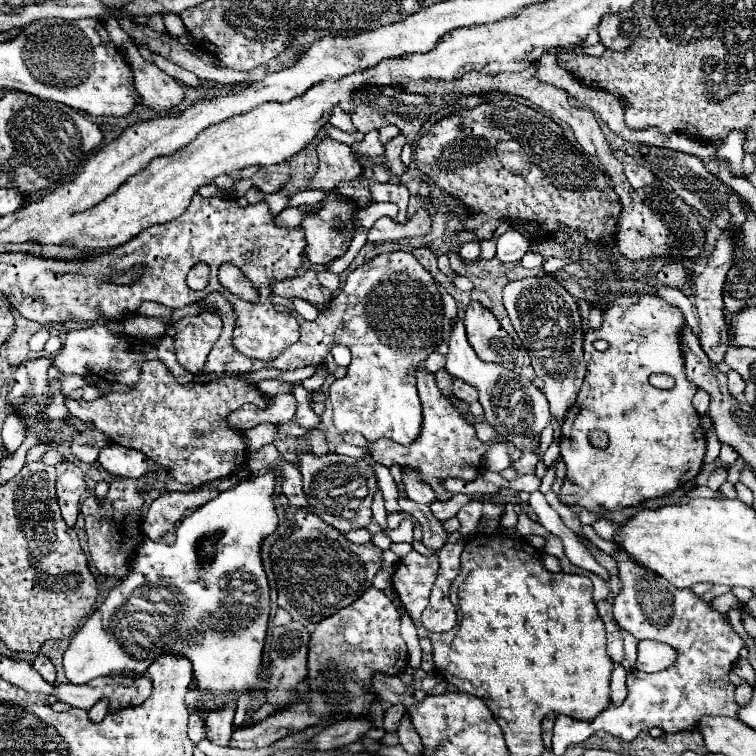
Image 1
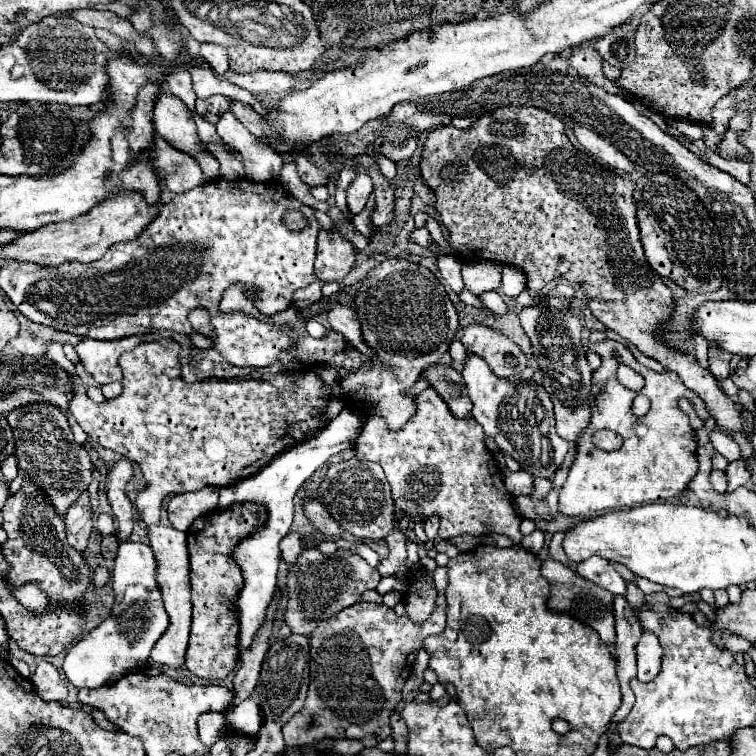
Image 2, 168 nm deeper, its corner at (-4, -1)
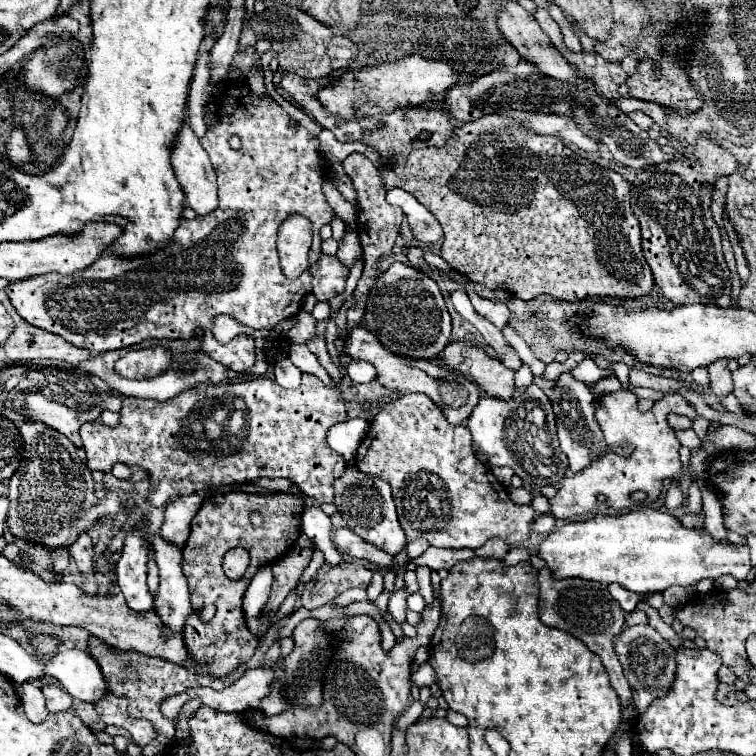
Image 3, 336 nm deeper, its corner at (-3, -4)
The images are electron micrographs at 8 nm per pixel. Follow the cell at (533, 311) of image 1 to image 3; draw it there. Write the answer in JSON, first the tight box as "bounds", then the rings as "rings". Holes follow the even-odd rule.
{"bounds":[545,372,607,474],"rings":[[[569,372],[561,374],[557,380],[557,386],[551,390],[545,390],[547,398],[553,402],[553,410],[557,416],[557,432],[559,432],[559,444],[561,450],[567,454],[569,470],[573,474],[585,470],[591,466],[597,458],[601,458],[607,452],[607,444],[603,438],[603,432],[595,420],[595,408],[593,408],[593,394],[587,384],[575,380]]]}

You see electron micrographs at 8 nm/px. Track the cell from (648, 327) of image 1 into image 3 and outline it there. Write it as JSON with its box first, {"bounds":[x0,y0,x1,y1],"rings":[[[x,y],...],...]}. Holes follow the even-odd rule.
{"bounds":[549,390,695,520],"rings":[[[619,390],[603,394],[599,400],[595,400],[595,418],[605,434],[605,440],[609,444],[607,454],[593,462],[585,472],[563,478],[561,488],[557,494],[549,500],[551,514],[561,520],[571,520],[571,516],[583,516],[583,514],[603,514],[607,510],[629,510],[633,508],[631,494],[637,490],[645,490],[649,496],[645,504],[655,502],[661,492],[673,480],[681,478],[681,462],[679,462],[679,440],[667,424],[667,414],[675,412],[681,416],[695,418],[695,410],[675,392],[669,392],[663,396],[663,400],[655,402],[655,406],[649,412],[639,412],[637,408],[637,396],[631,390]],[[631,444],[633,452],[629,456],[621,456],[615,452],[615,446]]]}

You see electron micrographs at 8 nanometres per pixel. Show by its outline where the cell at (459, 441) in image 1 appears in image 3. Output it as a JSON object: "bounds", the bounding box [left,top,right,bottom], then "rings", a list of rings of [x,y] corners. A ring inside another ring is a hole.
{"bounds":[357,394,535,548],"rings":[[[405,394],[373,418],[367,436],[357,450],[357,468],[369,476],[385,480],[393,490],[399,524],[407,540],[425,538],[429,546],[437,548],[481,548],[491,538],[501,538],[509,546],[515,546],[531,536],[531,524],[535,510],[531,506],[517,506],[511,502],[507,488],[495,480],[491,470],[481,464],[471,448],[471,436],[465,426],[453,426],[447,422],[443,410],[433,404],[425,394]]]}

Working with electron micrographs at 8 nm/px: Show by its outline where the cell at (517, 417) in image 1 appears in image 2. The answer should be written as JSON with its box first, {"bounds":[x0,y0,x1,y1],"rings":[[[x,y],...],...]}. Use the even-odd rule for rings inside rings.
{"bounds":[462,353,568,477],"rings":[[[468,353],[462,377],[472,399],[472,417],[484,427],[484,433],[494,437],[500,449],[508,451],[522,469],[532,475],[550,477],[568,453],[568,441],[564,441],[554,429],[554,413],[550,395],[536,381],[524,381],[520,377],[500,379],[496,377],[482,357]]]}

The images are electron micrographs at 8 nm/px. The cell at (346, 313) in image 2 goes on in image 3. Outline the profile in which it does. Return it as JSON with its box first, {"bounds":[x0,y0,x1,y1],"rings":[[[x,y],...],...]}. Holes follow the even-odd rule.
{"bounds":[345,328,481,424],"rings":[[[353,328],[349,334],[349,340],[345,344],[347,354],[355,360],[365,360],[371,362],[377,368],[377,382],[389,390],[401,392],[401,394],[409,394],[409,392],[423,392],[427,394],[447,416],[447,420],[451,424],[465,424],[467,418],[471,416],[473,408],[477,406],[481,392],[479,388],[469,382],[465,376],[461,376],[459,372],[453,372],[449,368],[441,368],[437,362],[429,362],[429,360],[409,360],[403,356],[397,356],[393,352],[389,352],[369,330],[365,328]]]}

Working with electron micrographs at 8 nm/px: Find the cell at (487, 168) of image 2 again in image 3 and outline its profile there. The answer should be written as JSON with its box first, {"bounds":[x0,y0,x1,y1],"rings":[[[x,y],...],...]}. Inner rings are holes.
{"bounds":[379,114,655,302],"rings":[[[491,114],[491,116],[483,116],[479,120],[473,120],[473,122],[465,122],[463,126],[459,126],[453,132],[453,136],[447,140],[445,148],[413,150],[403,168],[383,168],[379,172],[379,176],[381,176],[385,190],[403,188],[411,196],[415,196],[439,220],[439,224],[443,226],[443,232],[445,232],[443,246],[441,246],[443,260],[453,270],[467,276],[471,282],[483,284],[491,290],[501,288],[521,300],[531,300],[541,294],[549,294],[557,300],[567,300],[567,302],[575,302],[575,300],[581,300],[587,296],[617,296],[617,298],[633,296],[635,298],[635,296],[649,294],[655,288],[651,268],[647,266],[647,262],[643,258],[643,250],[641,250],[639,220],[635,218],[635,214],[629,206],[631,184],[627,180],[623,180],[617,172],[613,172],[609,168],[601,168],[599,164],[595,164],[587,158],[581,158],[579,154],[575,154],[571,148],[567,148],[561,140],[557,140],[553,136],[537,136],[533,132],[525,132],[523,128],[513,128],[513,120],[509,120],[509,116]]]}

